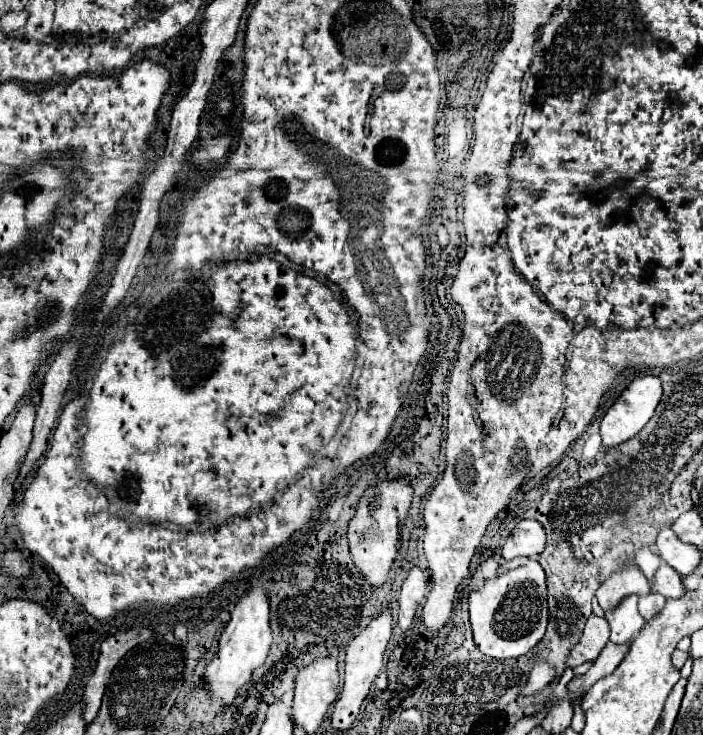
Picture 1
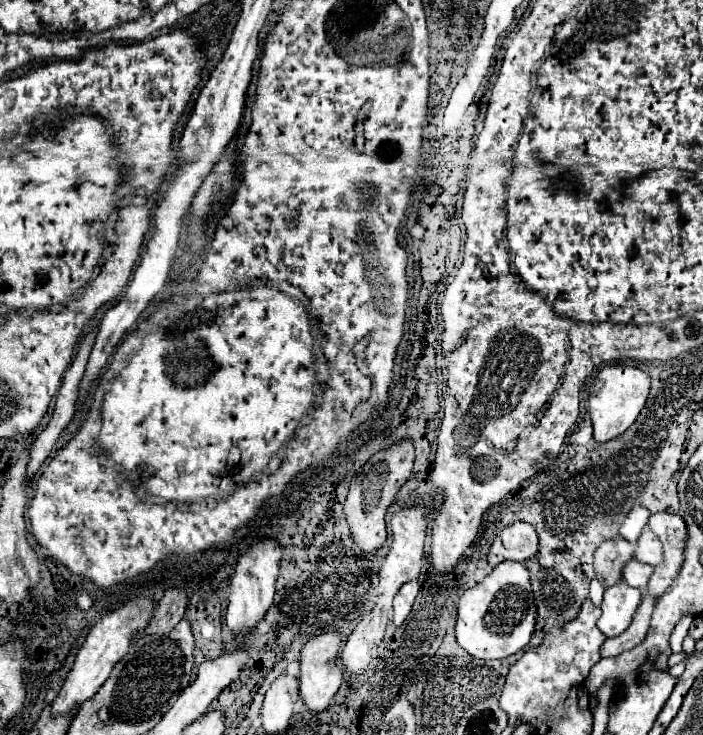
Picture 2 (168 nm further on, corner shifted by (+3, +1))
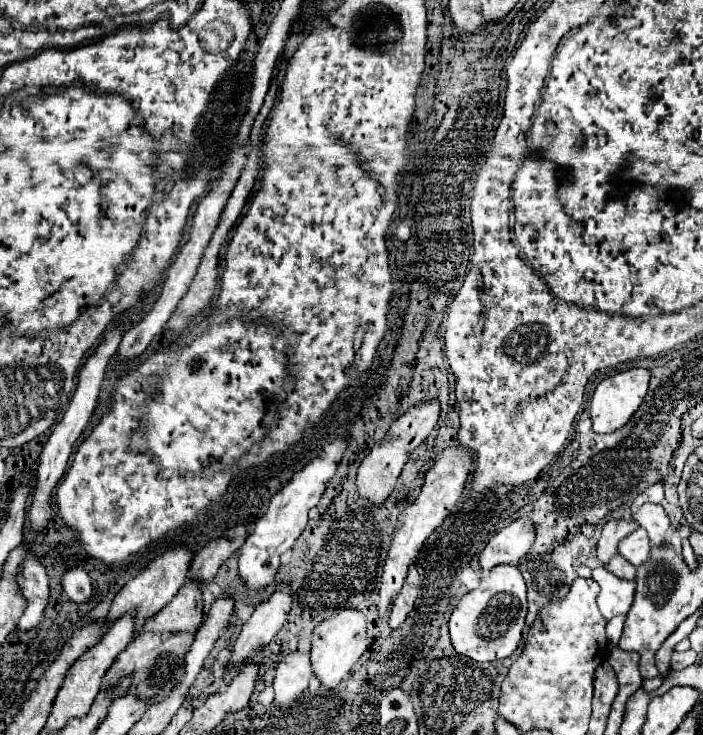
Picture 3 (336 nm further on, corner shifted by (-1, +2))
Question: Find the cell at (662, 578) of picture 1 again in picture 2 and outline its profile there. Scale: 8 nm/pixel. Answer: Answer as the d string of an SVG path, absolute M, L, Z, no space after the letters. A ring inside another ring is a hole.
M629 560L629 562L625 564L625 568L623 568L623 580L625 580L629 586L641 588L641 590L647 586L651 574L653 574L653 568L651 568L649 564L641 564L641 562L637 562L637 560Z

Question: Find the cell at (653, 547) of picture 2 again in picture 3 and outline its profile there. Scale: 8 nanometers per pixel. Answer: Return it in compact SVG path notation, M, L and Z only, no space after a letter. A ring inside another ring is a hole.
M637 527L629 537L625 537L619 543L619 553L635 567L639 567L641 563L645 563L645 559L649 559L649 551L651 551L651 541L643 527Z

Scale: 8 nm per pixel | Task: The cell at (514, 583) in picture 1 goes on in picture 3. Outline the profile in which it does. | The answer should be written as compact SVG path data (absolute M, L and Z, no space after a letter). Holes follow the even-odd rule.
M497 565L485 573L481 585L461 597L451 613L449 633L457 653L473 661L495 661L515 653L521 643L521 633L527 617L527 585L523 575L513 565Z

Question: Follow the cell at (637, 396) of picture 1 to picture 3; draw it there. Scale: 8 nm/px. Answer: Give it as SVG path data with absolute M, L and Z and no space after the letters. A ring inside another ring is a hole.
M643 367L619 371L615 375L603 379L597 385L597 389L593 393L593 399L591 399L591 405L589 405L593 431L595 433L613 433L613 431L621 429L633 417L633 413L639 409L639 405L643 403L643 399L647 395L647 389L649 389L649 379L651 379L651 373Z

